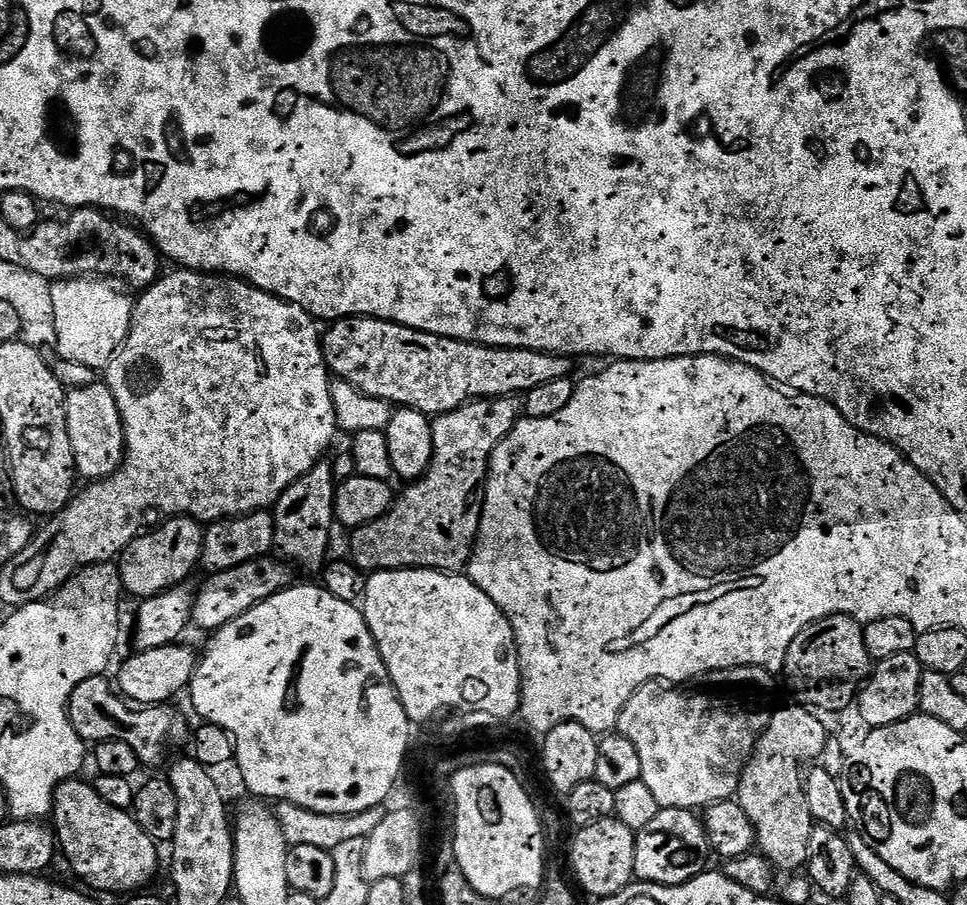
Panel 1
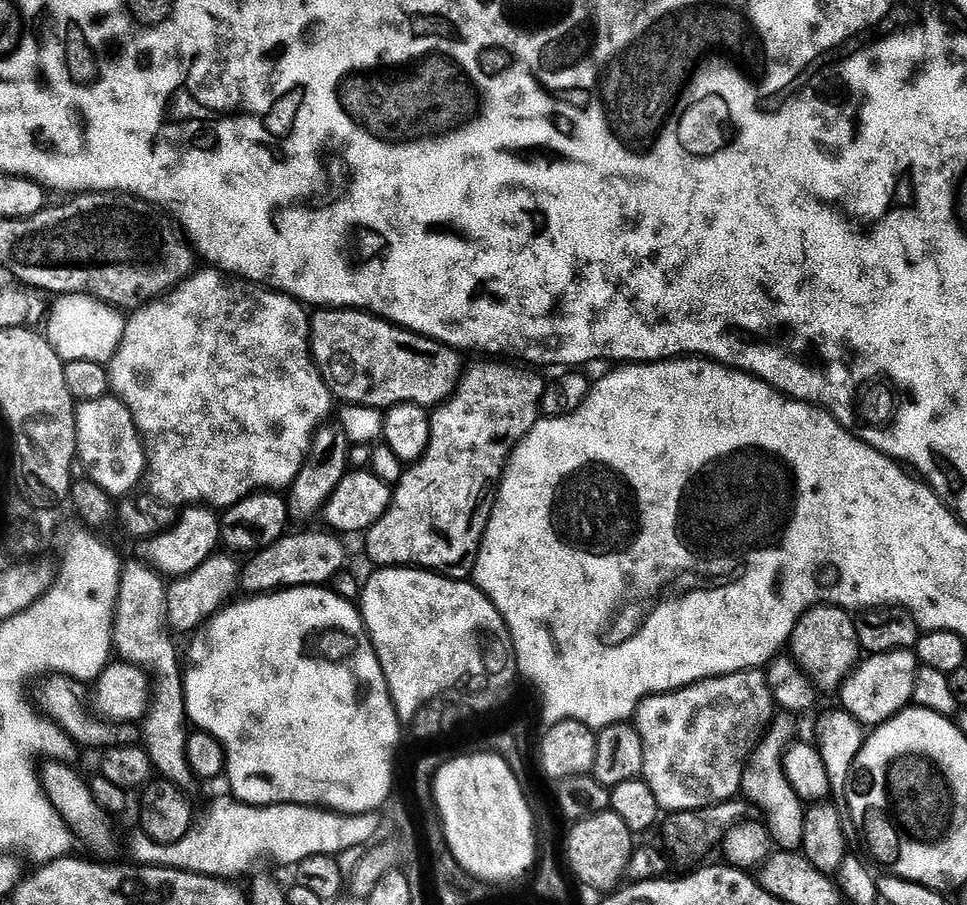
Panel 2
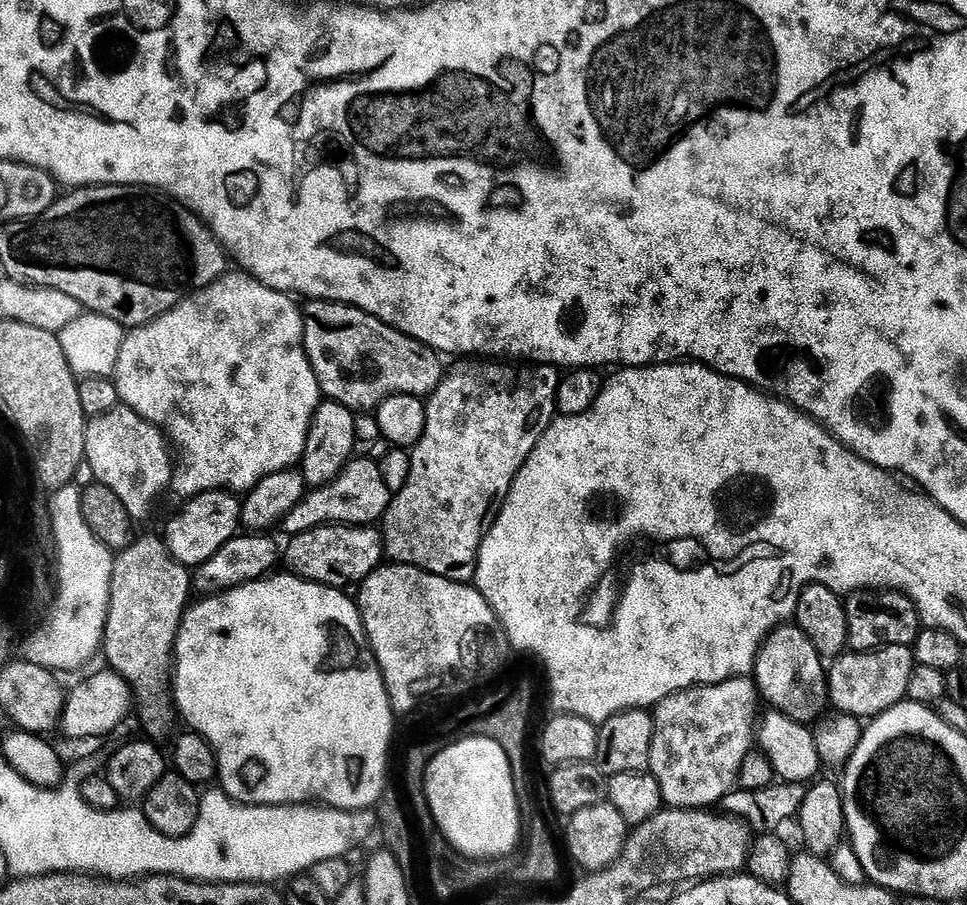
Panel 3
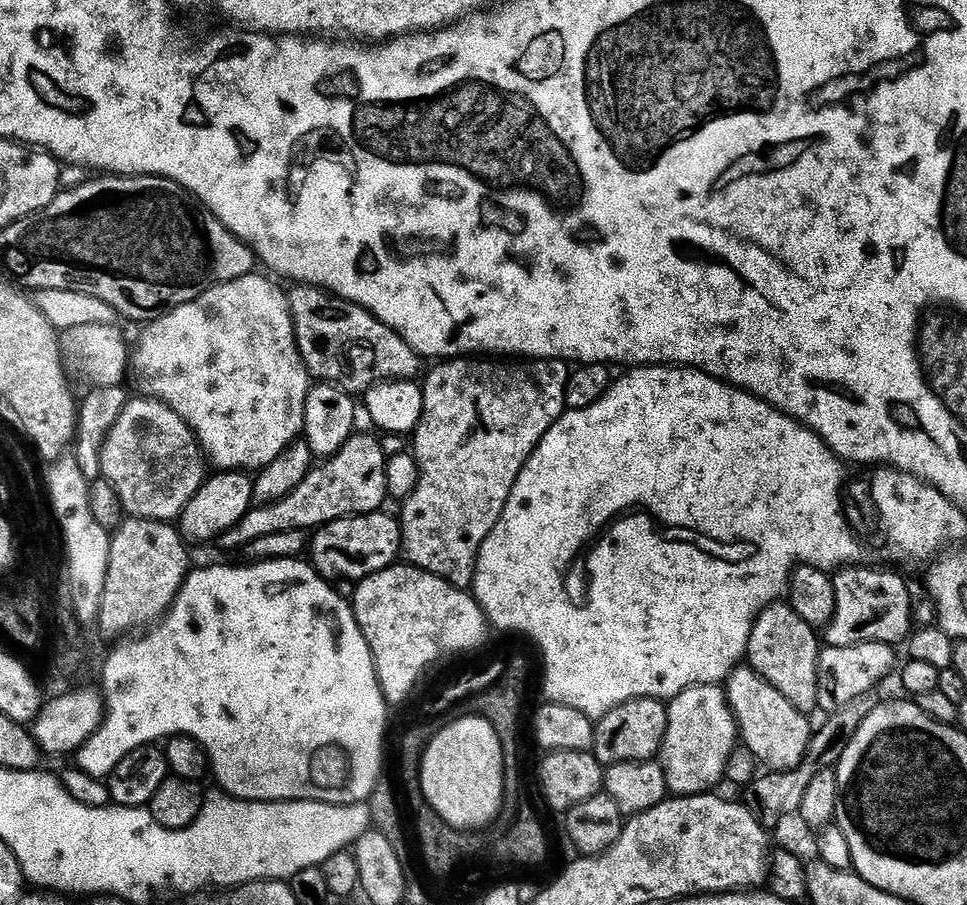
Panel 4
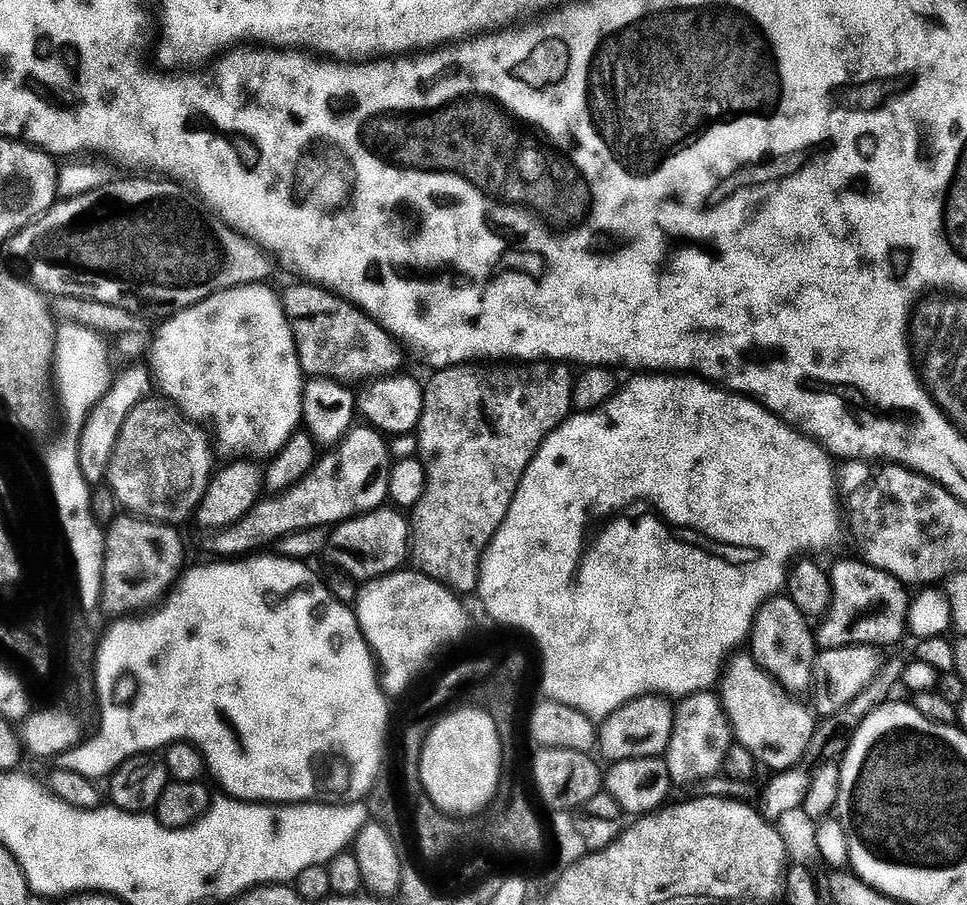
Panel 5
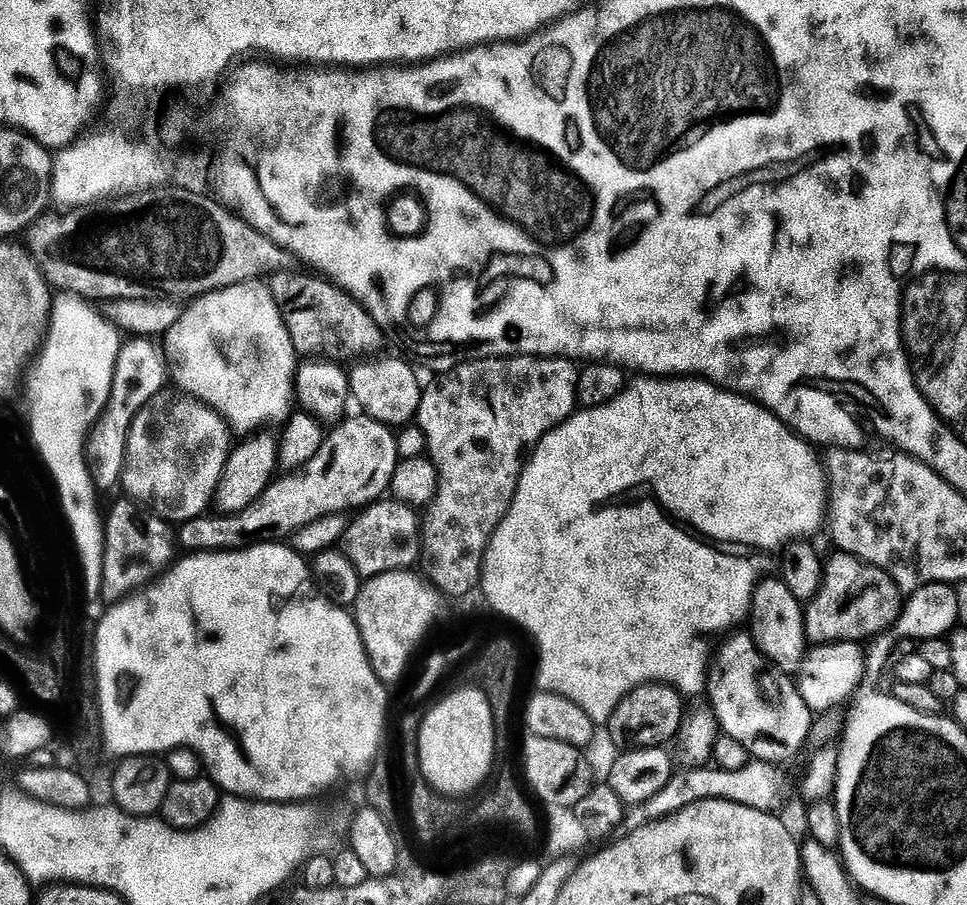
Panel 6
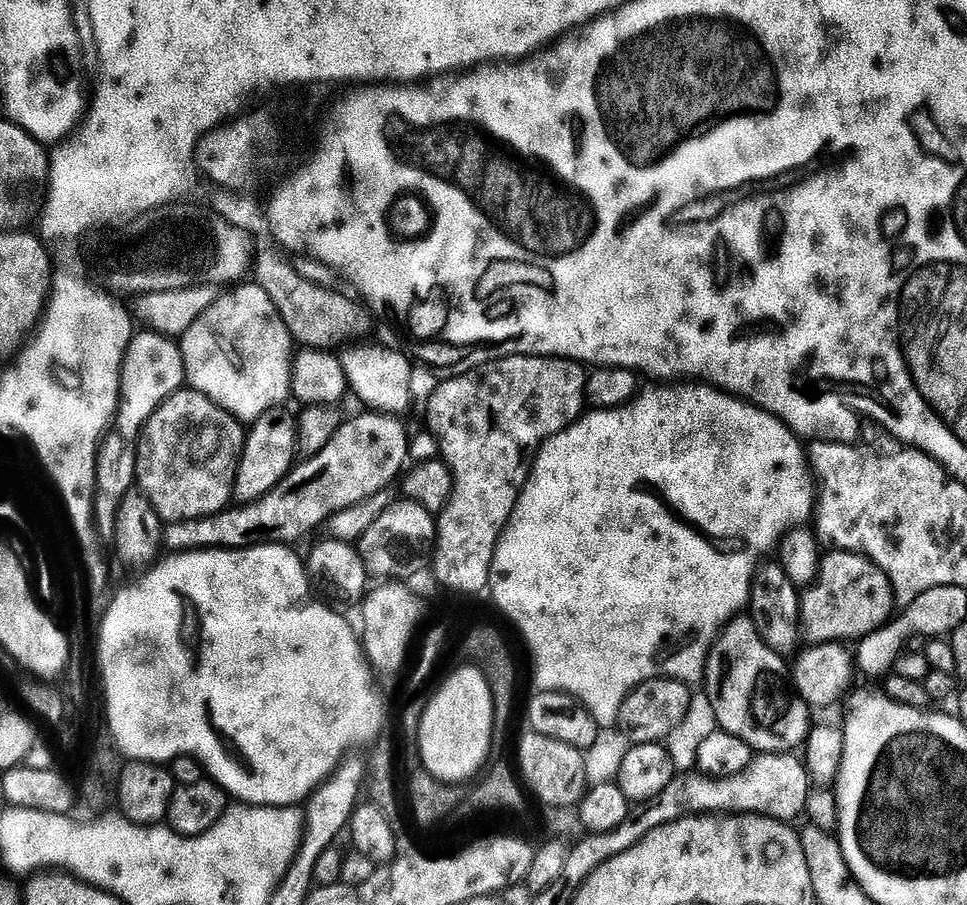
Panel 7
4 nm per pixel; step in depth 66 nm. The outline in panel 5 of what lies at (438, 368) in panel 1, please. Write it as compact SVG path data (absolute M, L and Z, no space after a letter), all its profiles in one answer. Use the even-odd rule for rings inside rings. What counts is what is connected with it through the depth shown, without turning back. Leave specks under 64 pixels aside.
M311 282L292 284L282 292L280 301L286 318L292 324L300 367L308 374L327 374L341 382L379 378L397 371L404 356L397 337L377 320L326 288Z

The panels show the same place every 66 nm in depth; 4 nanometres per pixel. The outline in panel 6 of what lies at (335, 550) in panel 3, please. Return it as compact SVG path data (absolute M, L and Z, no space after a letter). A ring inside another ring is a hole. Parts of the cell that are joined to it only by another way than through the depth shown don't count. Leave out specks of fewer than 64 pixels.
M384 498L379 502L366 508L359 516L357 521L354 520L349 525L349 530L342 541L342 551L348 560L356 567L356 573L362 578L371 578L381 576L387 572L402 572L405 570L415 569L418 561L422 556L422 520L417 509L412 508L409 504L404 504L401 500L395 498Z

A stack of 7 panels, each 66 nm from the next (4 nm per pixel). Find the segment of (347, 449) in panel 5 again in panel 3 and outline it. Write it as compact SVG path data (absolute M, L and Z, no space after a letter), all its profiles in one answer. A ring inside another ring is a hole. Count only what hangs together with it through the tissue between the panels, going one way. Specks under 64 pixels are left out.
M353 458L336 475L332 483L311 489L304 499L298 501L284 516L282 528L288 531L289 537L293 537L329 522L353 526L372 526L383 517L392 498L393 493L388 491L386 482L382 482L382 470L379 463L375 459L359 460L359 458Z

